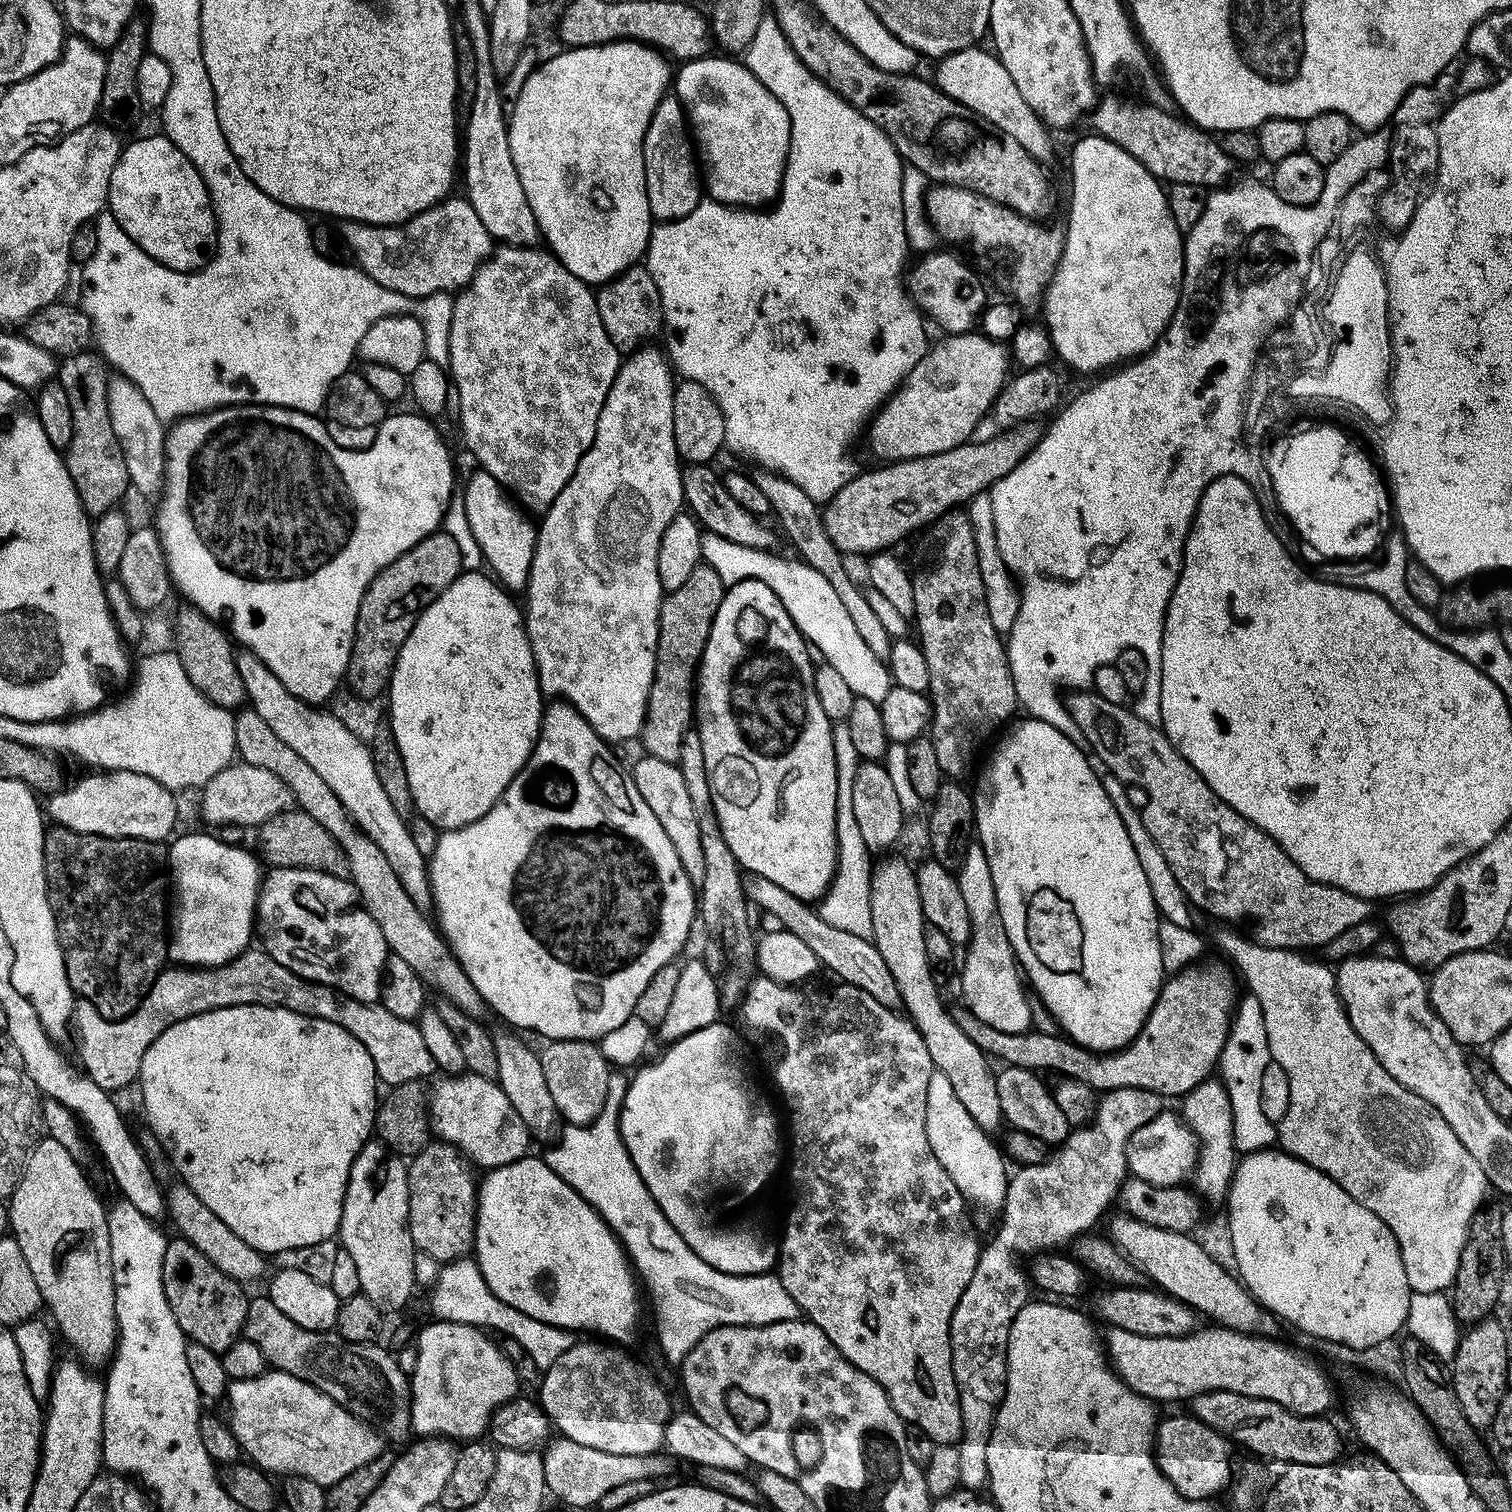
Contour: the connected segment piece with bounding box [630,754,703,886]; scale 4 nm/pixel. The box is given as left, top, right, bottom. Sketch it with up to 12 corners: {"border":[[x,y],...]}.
{"border":[[647,754],[630,768],[642,802],[703,882],[698,814],[676,764]]}

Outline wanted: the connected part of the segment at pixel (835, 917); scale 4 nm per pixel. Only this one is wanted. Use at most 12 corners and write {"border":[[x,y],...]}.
{"border":[[835,725],[836,872],[819,901],[830,926],[871,937],[874,867],[850,794],[858,757]]}

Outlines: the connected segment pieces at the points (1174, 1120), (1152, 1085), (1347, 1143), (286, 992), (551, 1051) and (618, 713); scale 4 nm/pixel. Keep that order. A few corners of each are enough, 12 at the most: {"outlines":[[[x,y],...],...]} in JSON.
{"outlines":[[[1171,1110],[1126,1146],[1132,1176],[1170,1188],[1191,1177],[1196,1133]],[[1229,965],[1169,975],[1140,1033],[1093,1052],[1063,1034],[962,1034],[1013,1068],[1097,1094],[1183,1098],[1217,1071],[1238,1007]],[[1236,932],[1290,1078],[1279,1147],[1444,1292],[1490,1192],[1356,1033],[1335,971]],[[260,946],[165,967],[130,1015],[74,1004],[83,1071],[116,1094],[174,1022],[247,1004],[354,1034],[381,1085],[437,1071],[420,1029]],[[590,1040],[539,1049],[554,1106],[592,1124],[610,1065]],[[621,363],[538,524],[541,693],[635,741],[660,543],[686,504],[674,369]]]}

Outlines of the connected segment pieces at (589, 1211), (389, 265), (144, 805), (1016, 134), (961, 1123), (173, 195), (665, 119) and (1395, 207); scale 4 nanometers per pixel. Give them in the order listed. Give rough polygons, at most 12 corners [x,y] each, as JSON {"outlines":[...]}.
{"outlines":[[[543,1158],[485,1171],[474,1259],[502,1302],[620,1346],[638,1280]],[[466,198],[404,224],[343,221],[357,267],[420,299],[494,250]],[[100,770],[47,797],[82,834],[161,842],[177,797],[133,772]],[[989,49],[937,61],[937,88],[1035,160],[1053,133]],[[946,1074],[926,1090],[926,1138],[965,1201],[1004,1207],[1006,1157]],[[163,134],[123,145],[106,208],[173,272],[216,254],[202,174]],[[665,94],[644,139],[657,221],[699,206],[702,172],[684,106]],[[1432,124],[1392,134],[1396,192],[1378,202],[1393,234],[1409,228],[1436,183]]]}

